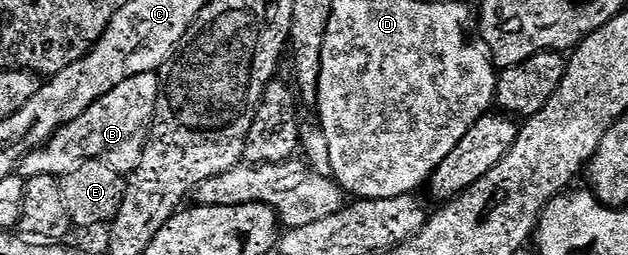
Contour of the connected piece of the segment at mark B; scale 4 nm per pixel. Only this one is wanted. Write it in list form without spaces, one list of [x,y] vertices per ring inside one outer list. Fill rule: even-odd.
[[[145,72],[128,82],[120,82],[116,90],[104,94],[80,118],[68,122],[41,146],[26,153],[16,167],[17,175],[56,176],[70,172],[86,160],[105,160],[116,171],[129,174],[140,162],[156,110],[159,85],[158,72]]]

